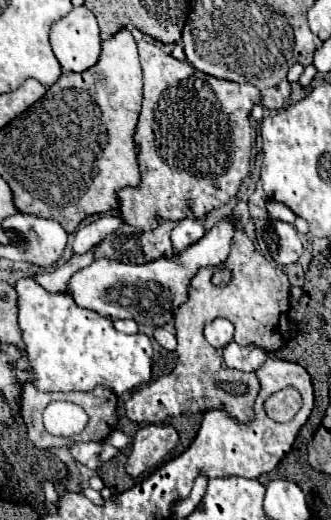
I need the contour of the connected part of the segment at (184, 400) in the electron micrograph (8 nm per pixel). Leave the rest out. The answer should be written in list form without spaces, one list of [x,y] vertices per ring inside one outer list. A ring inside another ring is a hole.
[[[241,226],[235,228],[233,240],[231,240],[231,252],[229,258],[219,266],[221,270],[229,270],[233,276],[229,284],[215,286],[211,282],[213,272],[217,272],[218,266],[205,268],[195,276],[189,288],[189,300],[179,306],[179,312],[175,312],[175,330],[177,330],[177,356],[179,362],[175,370],[169,376],[157,378],[142,389],[139,389],[127,400],[127,416],[138,424],[161,424],[167,417],[179,416],[179,414],[191,414],[197,410],[209,410],[223,404],[231,414],[247,422],[253,416],[253,402],[257,398],[259,382],[255,374],[249,374],[249,388],[247,386],[247,374],[235,372],[223,366],[217,358],[217,350],[205,342],[203,338],[203,326],[215,318],[231,318],[235,326],[235,342],[241,346],[257,346],[265,352],[275,352],[283,348],[289,340],[289,336],[295,330],[295,324],[289,318],[289,278],[283,272],[283,268],[273,266],[249,240],[249,236],[241,230]]]

